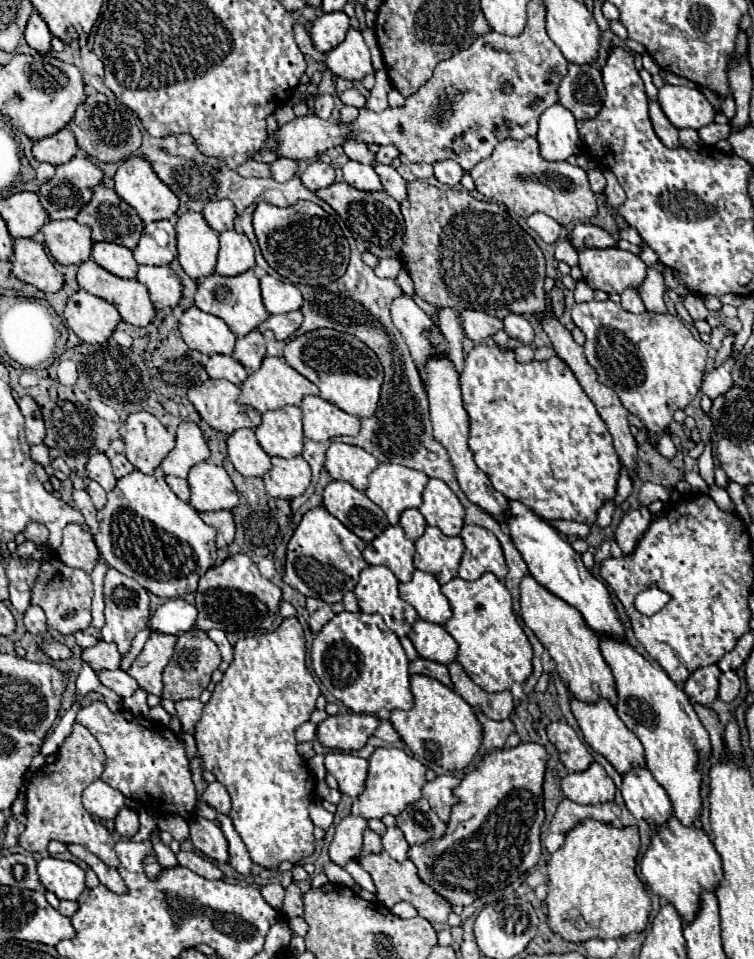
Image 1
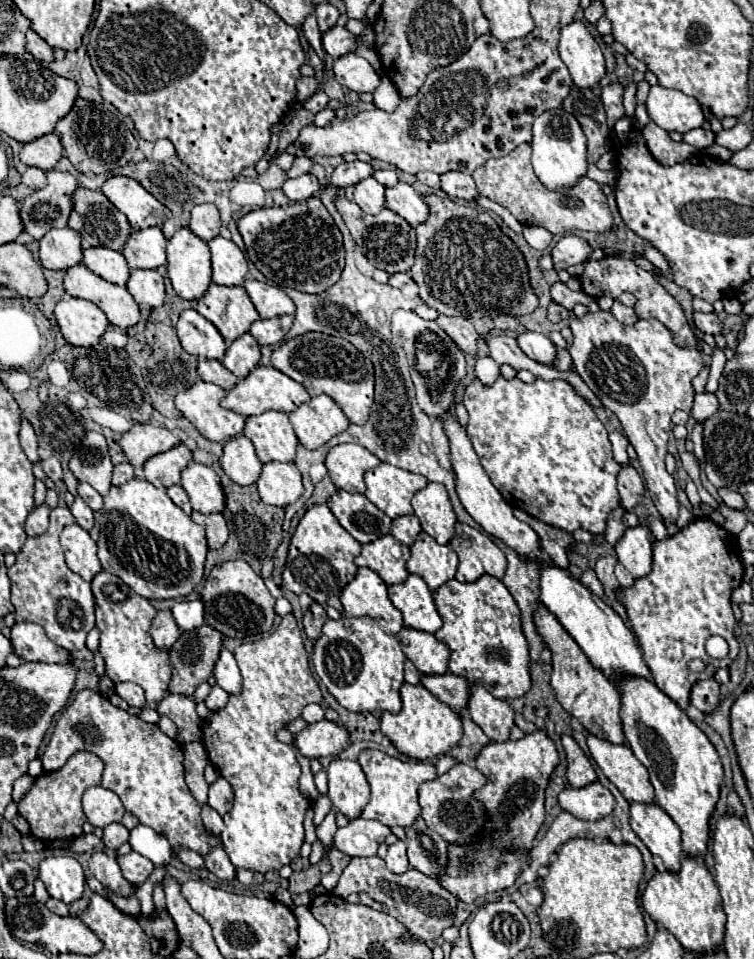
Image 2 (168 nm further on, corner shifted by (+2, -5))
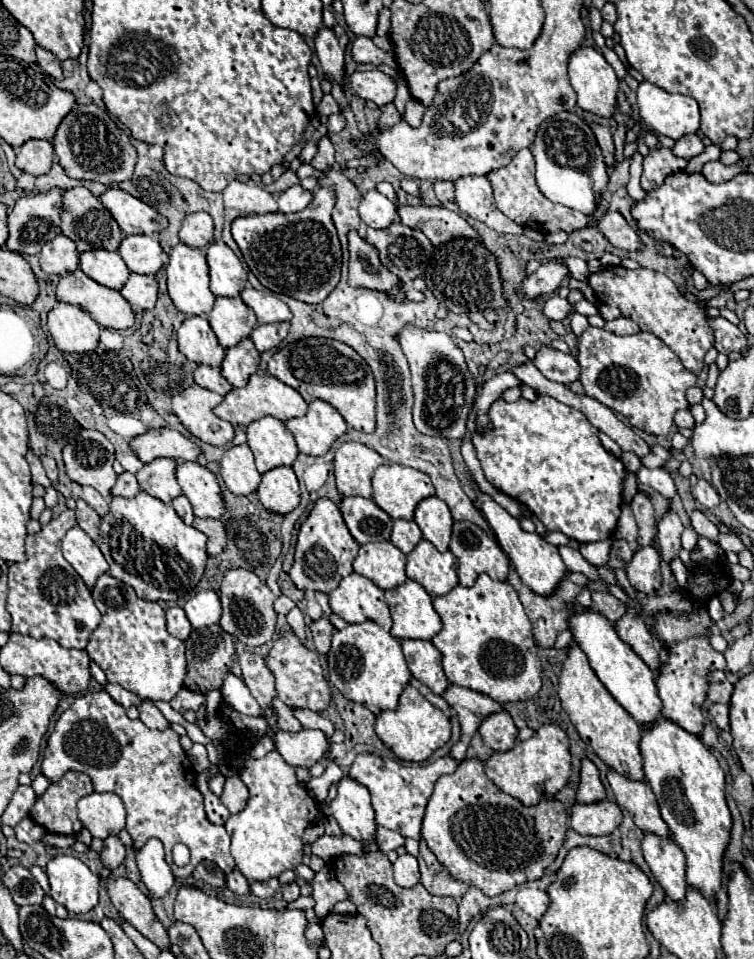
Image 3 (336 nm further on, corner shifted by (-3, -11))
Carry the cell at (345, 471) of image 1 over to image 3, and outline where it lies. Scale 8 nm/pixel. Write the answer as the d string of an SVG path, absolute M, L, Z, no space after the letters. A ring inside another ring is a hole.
M343 443L333 461L337 491L347 495L359 495L359 497L371 497L371 477L379 465L383 465L385 459L361 445L361 443Z

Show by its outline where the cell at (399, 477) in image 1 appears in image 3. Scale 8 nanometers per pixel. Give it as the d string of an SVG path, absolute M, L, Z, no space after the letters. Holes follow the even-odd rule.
M397 463L381 465L373 475L373 501L391 519L413 519L419 501L435 495L427 473Z

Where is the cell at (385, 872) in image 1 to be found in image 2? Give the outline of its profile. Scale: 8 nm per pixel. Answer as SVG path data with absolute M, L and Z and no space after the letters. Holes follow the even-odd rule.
M356 857L352 863L342 871L340 881L334 889L334 895L348 897L350 893L368 893L374 901L388 907L388 911L404 923L414 939L422 941L436 941L446 927L452 925L458 899L448 893L436 879L426 877L424 873L418 873L416 869L408 869L406 873L390 873L384 865L384 859L380 857Z

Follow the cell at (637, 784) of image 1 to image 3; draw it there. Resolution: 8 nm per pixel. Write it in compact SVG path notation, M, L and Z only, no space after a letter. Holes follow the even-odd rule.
M653 833L643 835L643 857L663 887L669 901L683 901L687 891L685 855L673 839L661 839Z

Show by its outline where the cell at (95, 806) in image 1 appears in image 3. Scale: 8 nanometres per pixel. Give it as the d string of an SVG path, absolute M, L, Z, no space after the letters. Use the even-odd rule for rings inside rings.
M91 793L77 803L77 809L93 837L107 839L125 827L125 805L115 793Z

